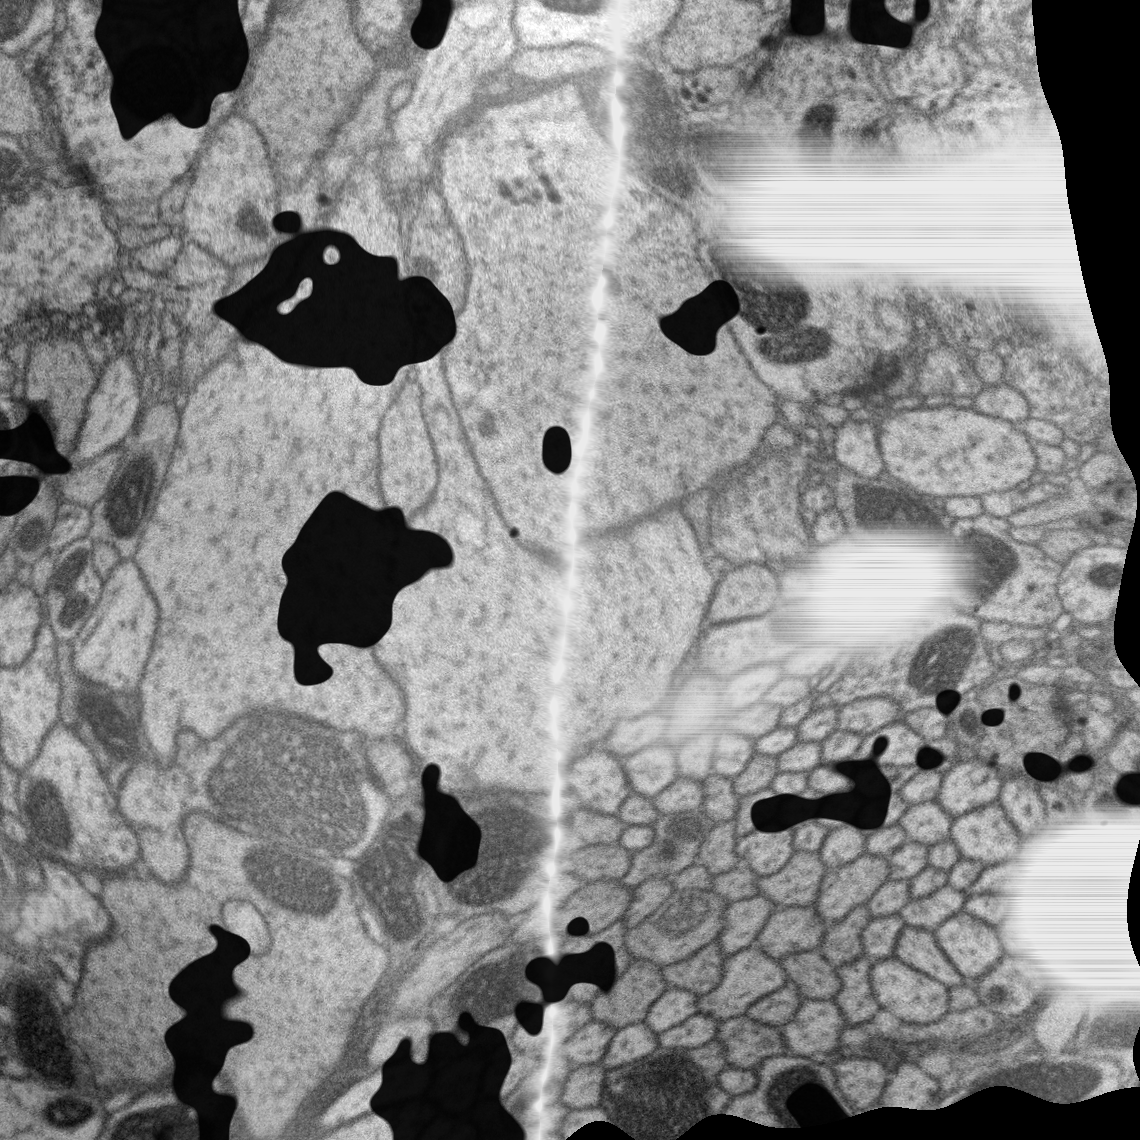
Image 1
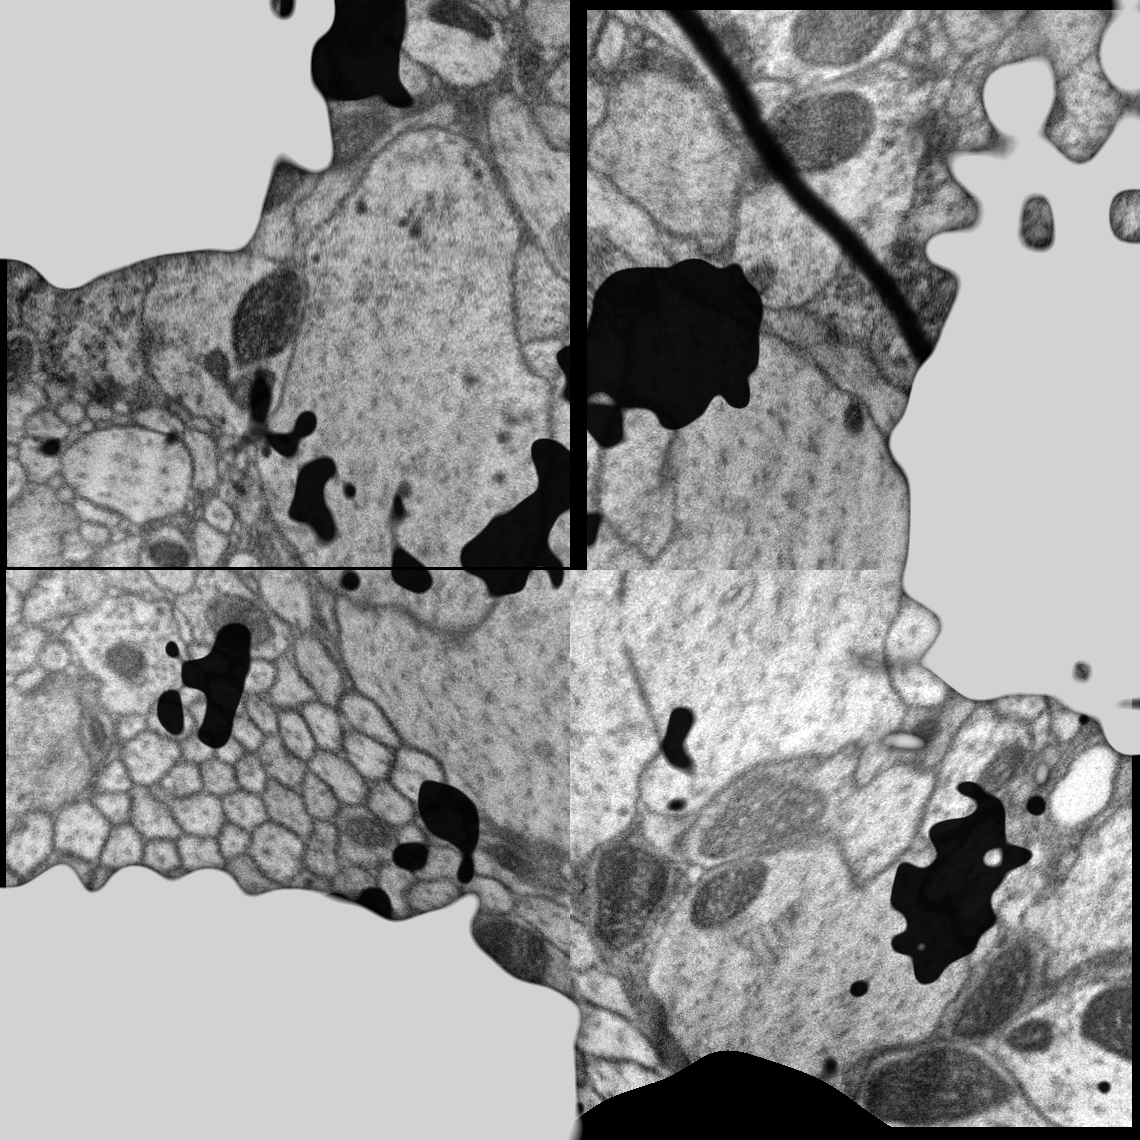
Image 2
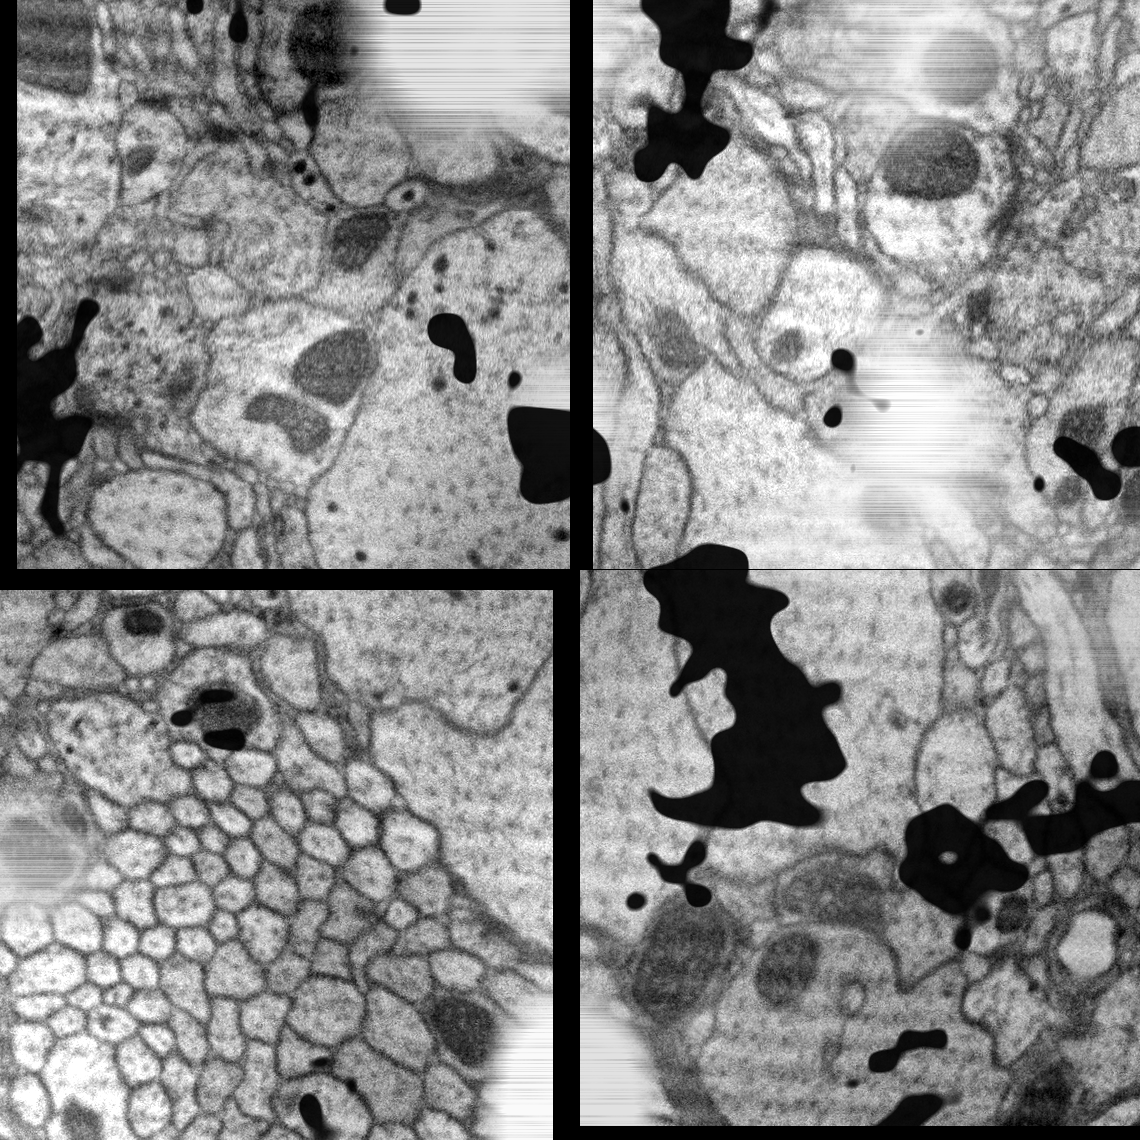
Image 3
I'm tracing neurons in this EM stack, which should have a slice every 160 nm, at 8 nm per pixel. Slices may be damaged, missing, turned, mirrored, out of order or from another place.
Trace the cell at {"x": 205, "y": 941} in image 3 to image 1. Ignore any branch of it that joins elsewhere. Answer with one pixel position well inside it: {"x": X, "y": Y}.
{"x": 843, "y": 846}

